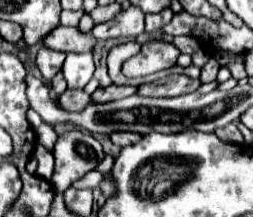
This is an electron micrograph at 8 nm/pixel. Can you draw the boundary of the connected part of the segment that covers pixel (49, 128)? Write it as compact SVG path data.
M43 122L37 130L37 138L39 138L39 142L47 148L47 150L53 150L53 144L55 144L55 140L57 140L57 132L55 132L55 128L53 128L53 124L47 124L47 122Z

